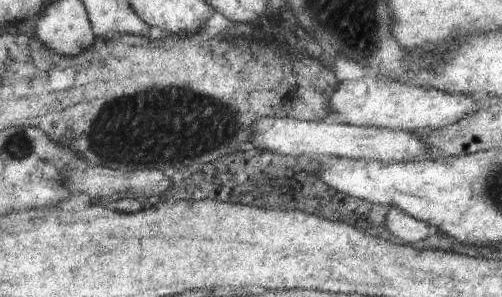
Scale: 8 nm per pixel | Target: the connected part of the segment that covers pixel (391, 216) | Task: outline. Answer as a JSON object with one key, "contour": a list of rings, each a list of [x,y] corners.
{"contour":[[[388,207],[386,210],[390,210],[386,212],[386,228],[402,242],[414,244],[428,236],[428,230],[430,230],[428,224],[414,220],[412,216],[404,214],[402,210],[396,210],[396,207]]]}

